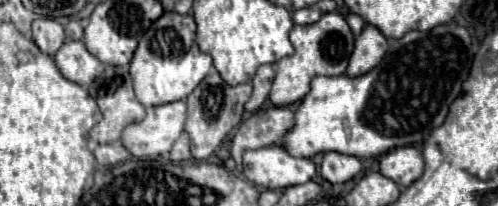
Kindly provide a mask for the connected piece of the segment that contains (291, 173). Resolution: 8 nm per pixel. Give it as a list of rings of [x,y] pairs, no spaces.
[[[280,144],[244,152],[244,178],[268,190],[282,190],[312,180],[316,164],[312,158],[294,158]]]

